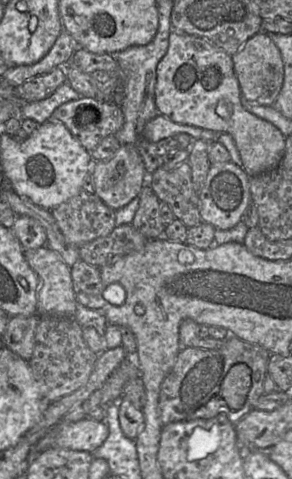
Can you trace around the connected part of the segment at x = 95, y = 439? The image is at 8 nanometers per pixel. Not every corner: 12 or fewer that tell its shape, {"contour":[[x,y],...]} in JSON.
{"contour":[[61,421],[34,446],[94,453],[108,437],[104,421]]}

